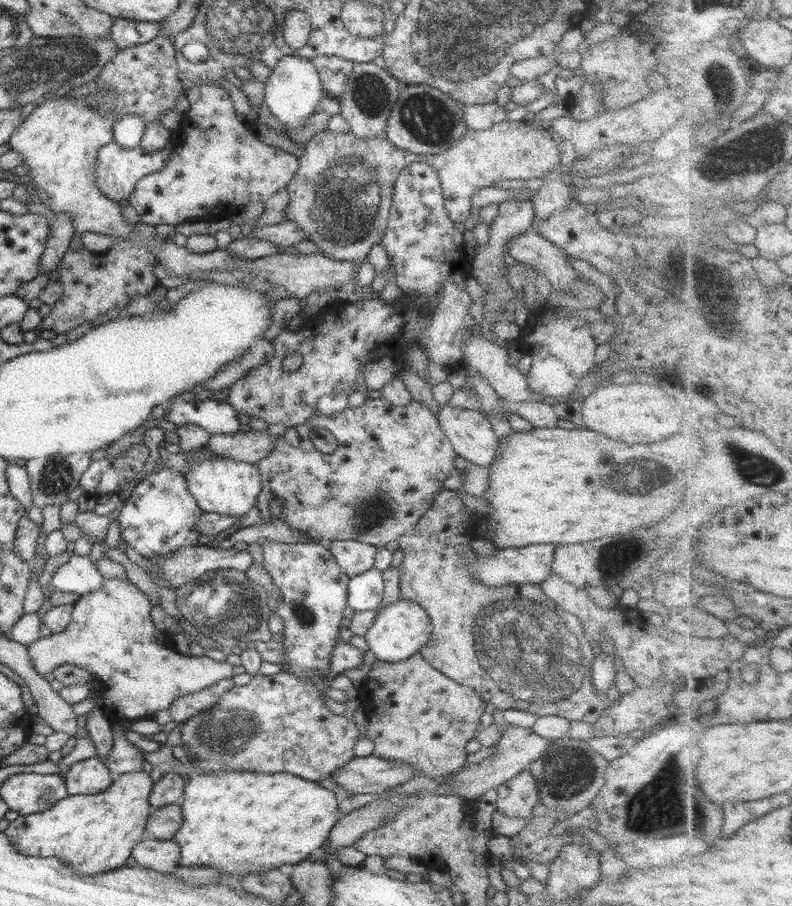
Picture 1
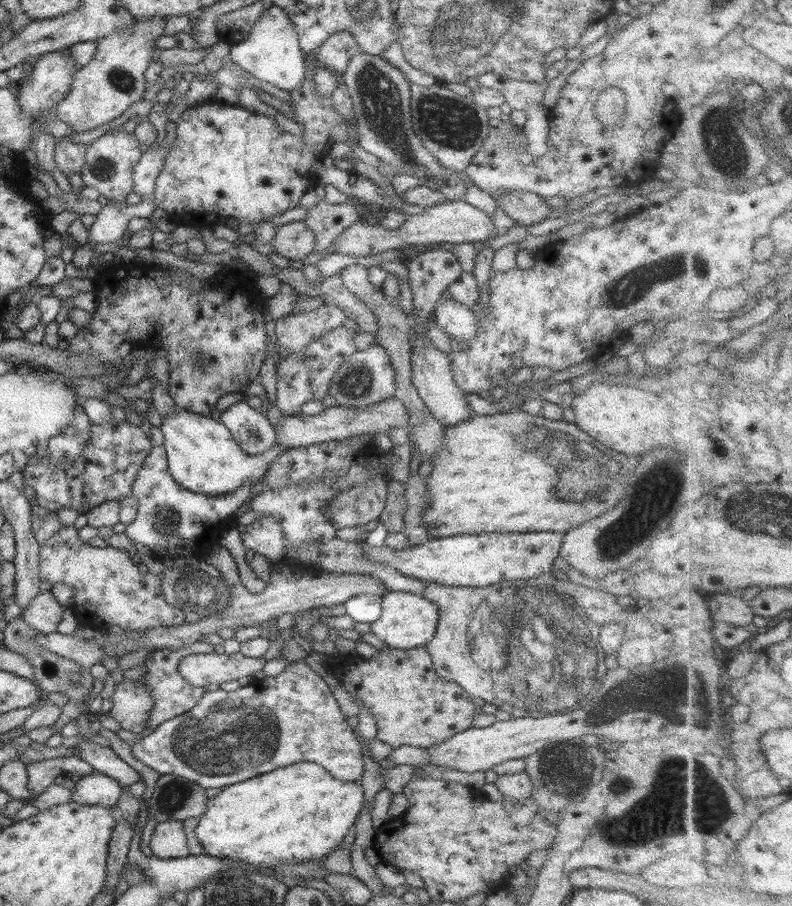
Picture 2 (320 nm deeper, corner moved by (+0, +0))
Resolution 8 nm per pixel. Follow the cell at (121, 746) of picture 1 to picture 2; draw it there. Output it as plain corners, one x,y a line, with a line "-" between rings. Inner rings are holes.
302,660
290,663
278,676
254,679
250,685
234,692
211,688
196,707
160,724
152,734
134,743
131,751
161,775
175,774
207,790
226,788
296,762
313,762
342,782
360,783
365,761
361,748
326,682

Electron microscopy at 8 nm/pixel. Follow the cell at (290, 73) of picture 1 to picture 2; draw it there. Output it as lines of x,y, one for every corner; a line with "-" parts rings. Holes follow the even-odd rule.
270,7
255,20
248,36
239,43
231,45
229,56
242,70
254,78
263,80
272,86
289,92
300,86
305,77
304,59
296,25
289,14
280,7

